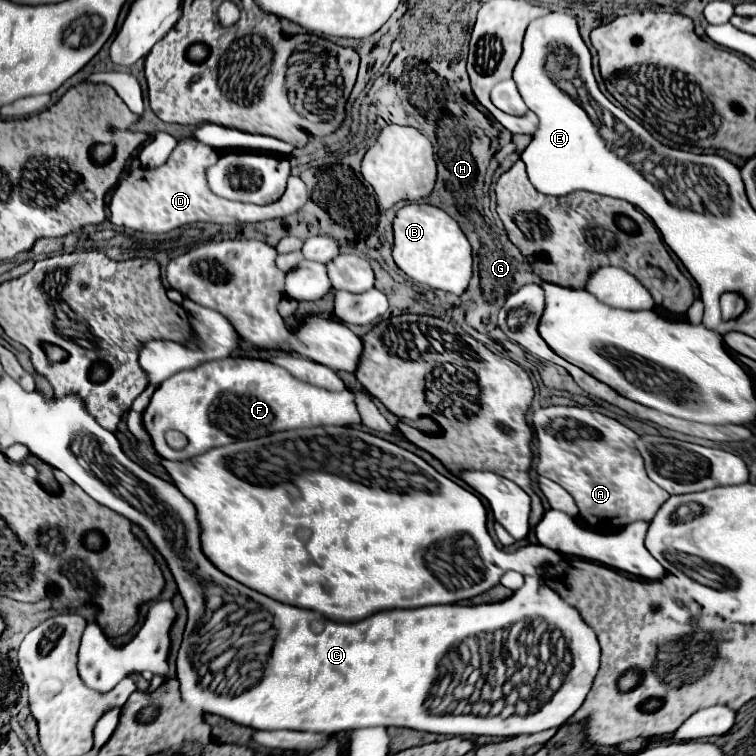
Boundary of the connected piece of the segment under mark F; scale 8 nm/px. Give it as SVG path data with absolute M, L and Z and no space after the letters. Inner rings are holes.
M226 357L208 361L204 365L198 365L188 371L180 371L172 377L168 377L154 393L148 409L144 411L144 427L152 435L156 451L170 461L182 461L192 459L196 455L202 455L204 451L212 447L230 445L234 441L242 439L256 439L270 435L272 431L286 431L286 429L298 429L298 427L316 427L316 425L360 425L360 415L354 403L354 397L348 389L334 393L326 389L318 389L310 383L298 381L282 367L276 367L270 361L264 359L252 359L252 357ZM168 429L178 429L188 437L188 447L182 451L176 451L168 447L164 433Z

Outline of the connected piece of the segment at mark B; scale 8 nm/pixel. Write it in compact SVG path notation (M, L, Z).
M410 203L398 209L394 219L396 265L420 285L462 295L472 277L472 247L460 225L442 209L428 203Z

